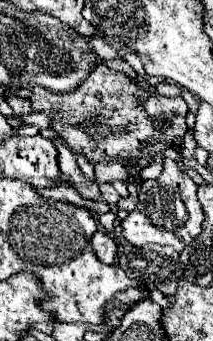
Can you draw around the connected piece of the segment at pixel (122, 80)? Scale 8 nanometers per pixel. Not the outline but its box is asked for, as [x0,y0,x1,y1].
[30,65,186,213]

